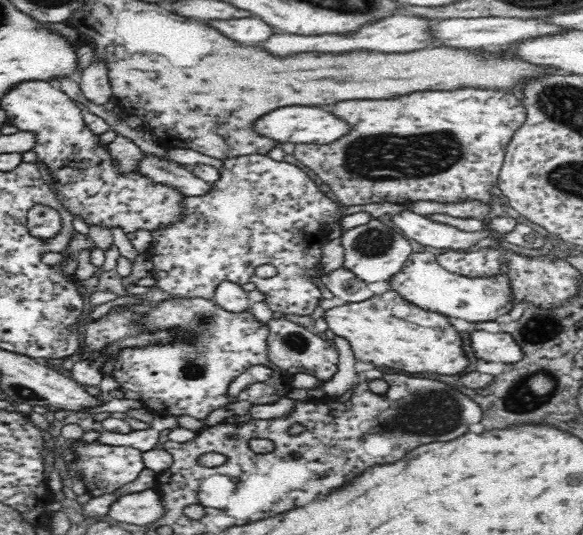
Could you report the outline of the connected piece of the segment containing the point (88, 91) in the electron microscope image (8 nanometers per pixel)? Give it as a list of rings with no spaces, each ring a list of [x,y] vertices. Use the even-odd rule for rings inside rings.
[[[92,62],[77,78],[78,85],[86,101],[103,106],[109,100],[113,100],[106,64],[104,62]]]

